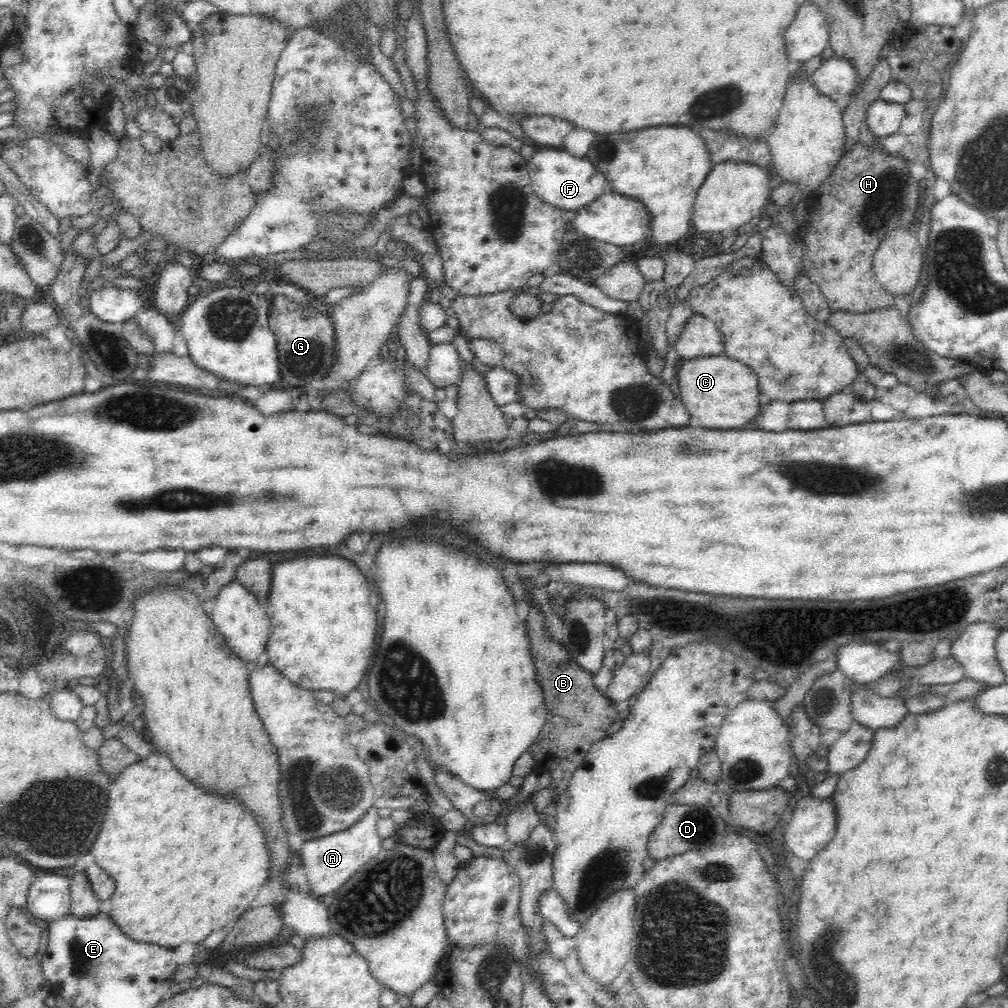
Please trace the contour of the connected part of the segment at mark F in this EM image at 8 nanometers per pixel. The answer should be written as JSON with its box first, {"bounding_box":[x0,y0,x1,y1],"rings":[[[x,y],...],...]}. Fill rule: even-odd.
{"bounding_box":[527,147,609,212],"rings":[[[545,147],[543,150],[534,152],[532,158],[527,161],[527,165],[536,196],[556,210],[576,212],[587,207],[609,190],[606,177],[587,156],[577,157],[563,148]]]}

